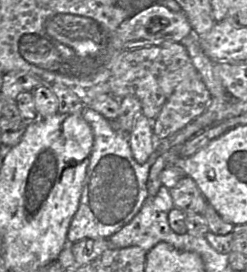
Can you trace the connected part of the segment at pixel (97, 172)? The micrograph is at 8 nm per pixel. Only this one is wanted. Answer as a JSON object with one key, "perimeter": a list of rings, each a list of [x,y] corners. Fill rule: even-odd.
{"perimeter":[[[85,107],[82,116],[92,128],[94,143],[79,206],[67,232],[67,243],[75,243],[85,238],[108,239],[128,224],[149,196],[147,180],[151,166],[160,154],[171,148],[171,139],[158,141],[148,160],[140,164],[133,157],[127,137],[114,131],[109,120],[90,107]]]}

